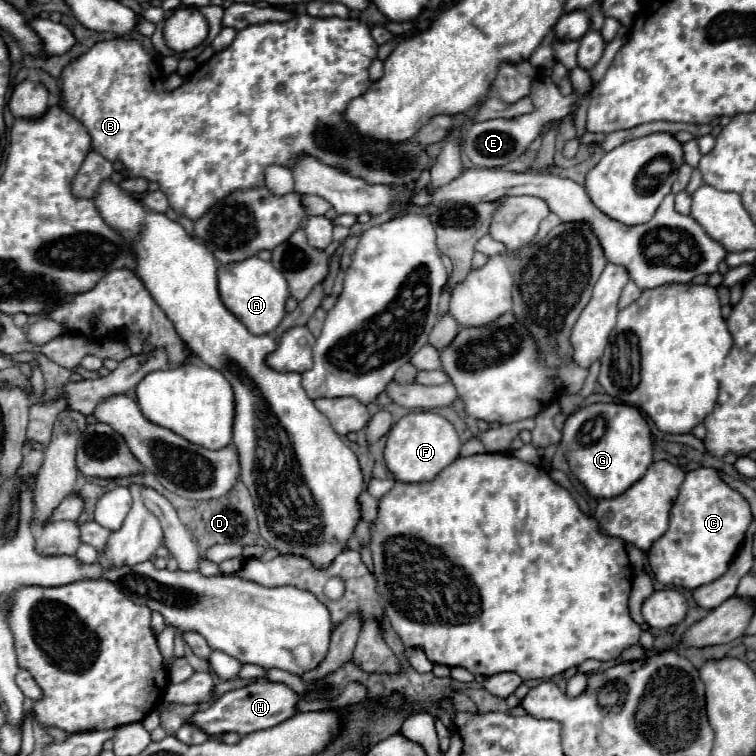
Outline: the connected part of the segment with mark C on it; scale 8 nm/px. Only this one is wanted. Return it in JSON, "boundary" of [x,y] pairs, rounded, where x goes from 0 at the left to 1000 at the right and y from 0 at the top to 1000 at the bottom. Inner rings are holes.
{"boundary":[[[944,619],[910,624],[886,675],[886,696],[881,706],[857,728],[857,746],[865,765],[878,775],[907,780],[950,767],[974,735],[992,690],[992,667],[979,651],[966,646]]]}

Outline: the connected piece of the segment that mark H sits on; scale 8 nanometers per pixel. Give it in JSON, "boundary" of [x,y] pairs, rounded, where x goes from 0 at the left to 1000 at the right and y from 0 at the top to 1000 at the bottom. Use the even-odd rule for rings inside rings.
{"boundary":[[[344,897],[323,910],[294,918],[288,926],[280,929],[278,937],[272,937],[270,942],[262,939],[251,952],[257,958],[262,958],[270,968],[275,968],[278,974],[286,974],[294,968],[312,968],[312,971],[323,974],[323,971],[331,971],[339,966],[360,963],[360,960],[386,950],[394,942],[392,939],[394,926],[397,926],[397,918],[389,915],[384,907],[378,907],[373,902],[354,902],[354,899]]]}

